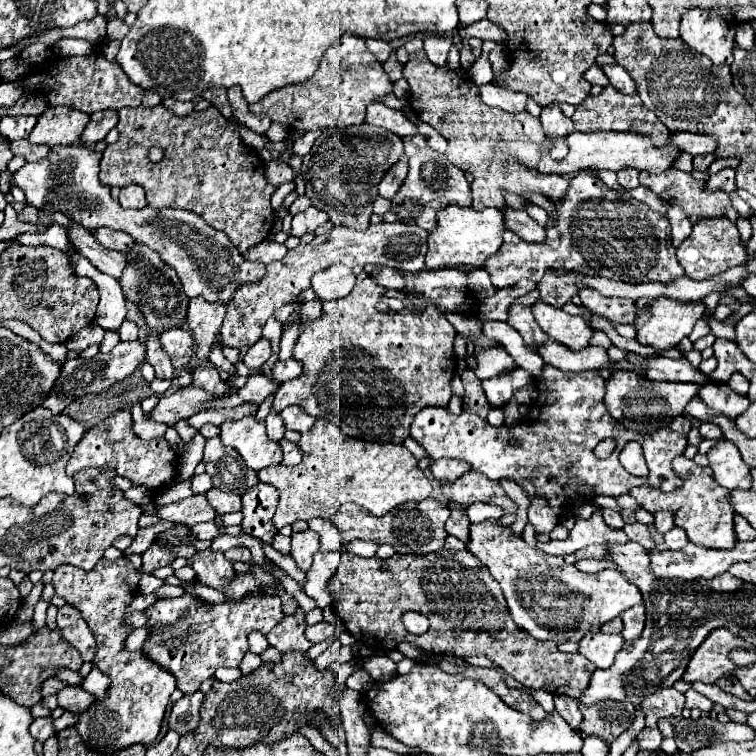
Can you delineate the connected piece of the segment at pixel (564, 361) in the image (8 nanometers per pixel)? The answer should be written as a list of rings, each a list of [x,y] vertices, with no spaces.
[[[548,339],[540,349],[540,357],[548,363],[558,367],[560,371],[588,371],[588,369],[608,369],[608,355],[602,347],[584,347],[580,351],[572,351],[562,343],[554,343]]]

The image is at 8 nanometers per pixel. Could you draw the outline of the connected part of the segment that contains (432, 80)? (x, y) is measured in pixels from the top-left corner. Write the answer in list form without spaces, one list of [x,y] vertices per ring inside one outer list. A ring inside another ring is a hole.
[[[426,53],[410,55],[410,61],[404,65],[404,79],[410,83],[410,103],[418,117],[430,123],[438,133],[442,133],[450,143],[450,157],[456,167],[466,173],[472,173],[472,207],[506,207],[504,193],[528,195],[540,193],[554,203],[560,203],[568,193],[568,181],[560,175],[542,175],[534,169],[526,169],[524,165],[502,157],[490,159],[492,145],[500,139],[528,139],[528,141],[542,141],[544,129],[538,117],[524,113],[512,115],[498,107],[488,107],[478,97],[478,87],[472,83],[470,77],[458,77],[454,73],[442,71],[434,67]]]

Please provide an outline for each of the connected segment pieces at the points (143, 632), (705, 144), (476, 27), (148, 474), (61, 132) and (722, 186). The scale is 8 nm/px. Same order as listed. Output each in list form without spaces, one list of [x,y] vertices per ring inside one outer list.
[[[147,625],[141,628],[134,628],[127,637],[125,648],[128,651],[136,651],[141,649],[146,637],[148,637],[148,633],[150,633],[150,629],[148,629]]]
[[[674,131],[670,137],[672,143],[676,143],[682,151],[690,155],[702,155],[702,153],[712,153],[716,149],[716,141],[708,135],[698,135],[690,131]]]
[[[488,19],[476,21],[470,27],[458,27],[458,35],[460,35],[460,39],[478,37],[482,41],[484,39],[492,39],[492,41],[500,41],[500,43],[506,41],[506,33],[498,25],[494,25],[492,21],[488,21]]]
[[[120,411],[120,413],[104,419],[96,427],[90,427],[84,433],[84,437],[80,439],[80,443],[76,443],[66,471],[72,477],[74,473],[78,473],[80,469],[86,469],[86,467],[112,469],[116,475],[130,479],[132,485],[142,485],[148,491],[156,493],[156,491],[170,487],[170,483],[174,481],[176,469],[178,469],[178,455],[164,437],[140,439],[132,431],[130,411]]]
[[[48,107],[38,117],[34,131],[28,135],[28,141],[48,147],[76,143],[88,119],[88,115],[84,115],[82,111],[72,111],[70,107]]]
[[[722,169],[716,175],[710,175],[710,179],[706,181],[706,191],[734,191],[734,169]]]

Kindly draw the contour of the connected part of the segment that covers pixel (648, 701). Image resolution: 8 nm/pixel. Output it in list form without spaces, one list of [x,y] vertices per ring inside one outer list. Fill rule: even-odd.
[[[660,689],[646,697],[640,707],[646,717],[646,727],[656,727],[660,719],[668,719],[672,725],[676,725],[676,721],[682,719],[684,695],[676,689]]]

